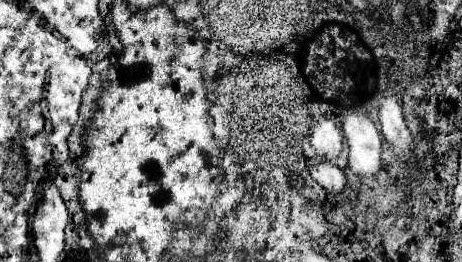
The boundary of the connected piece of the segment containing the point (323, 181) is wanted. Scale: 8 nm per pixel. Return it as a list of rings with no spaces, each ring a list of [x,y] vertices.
[[[323,160],[311,166],[311,176],[315,178],[315,182],[319,186],[323,186],[327,192],[333,192],[333,194],[343,192],[345,184],[347,184],[343,170],[339,170],[335,164],[323,162]]]

